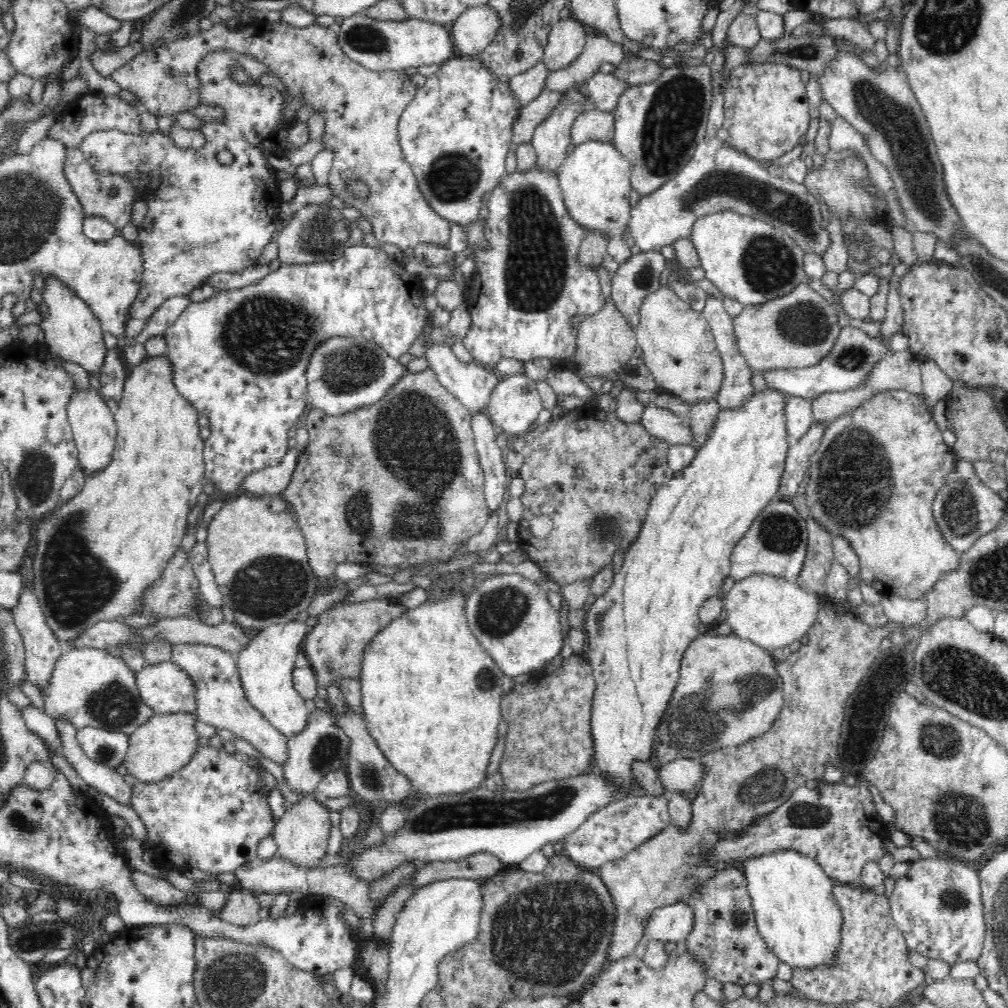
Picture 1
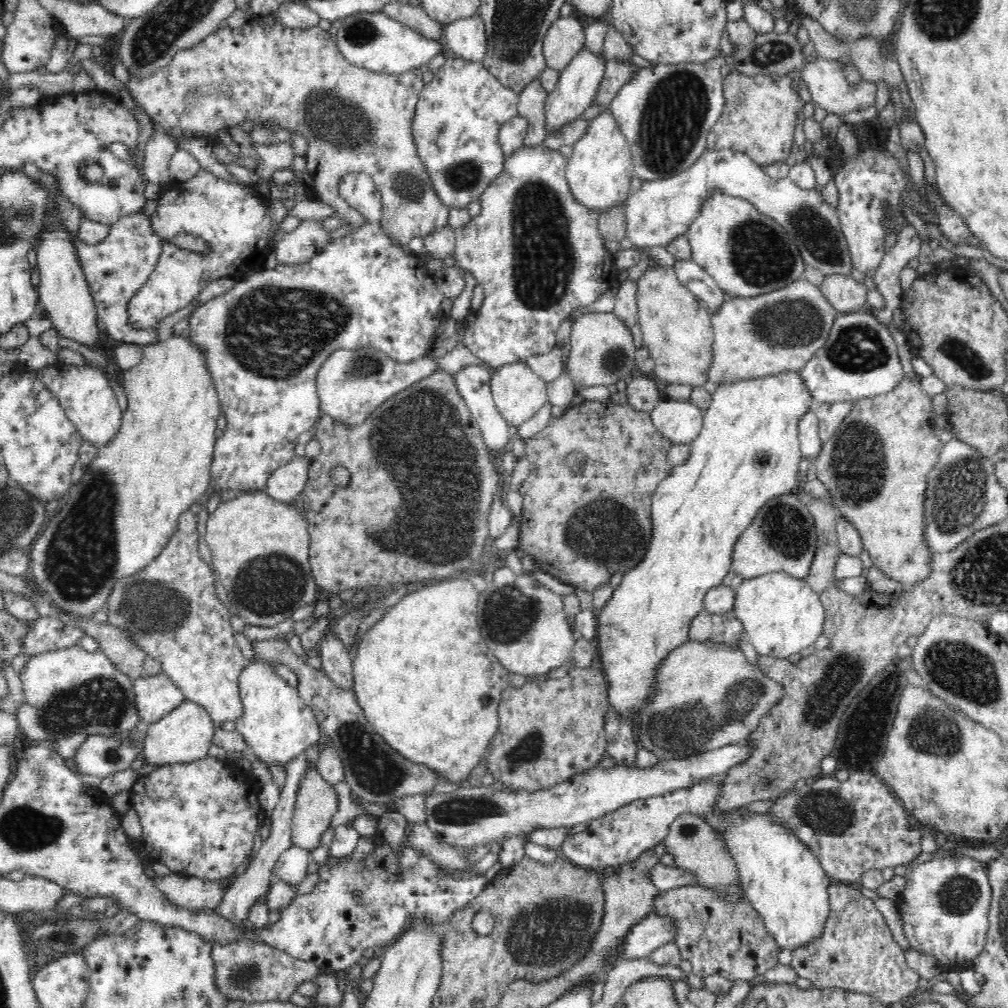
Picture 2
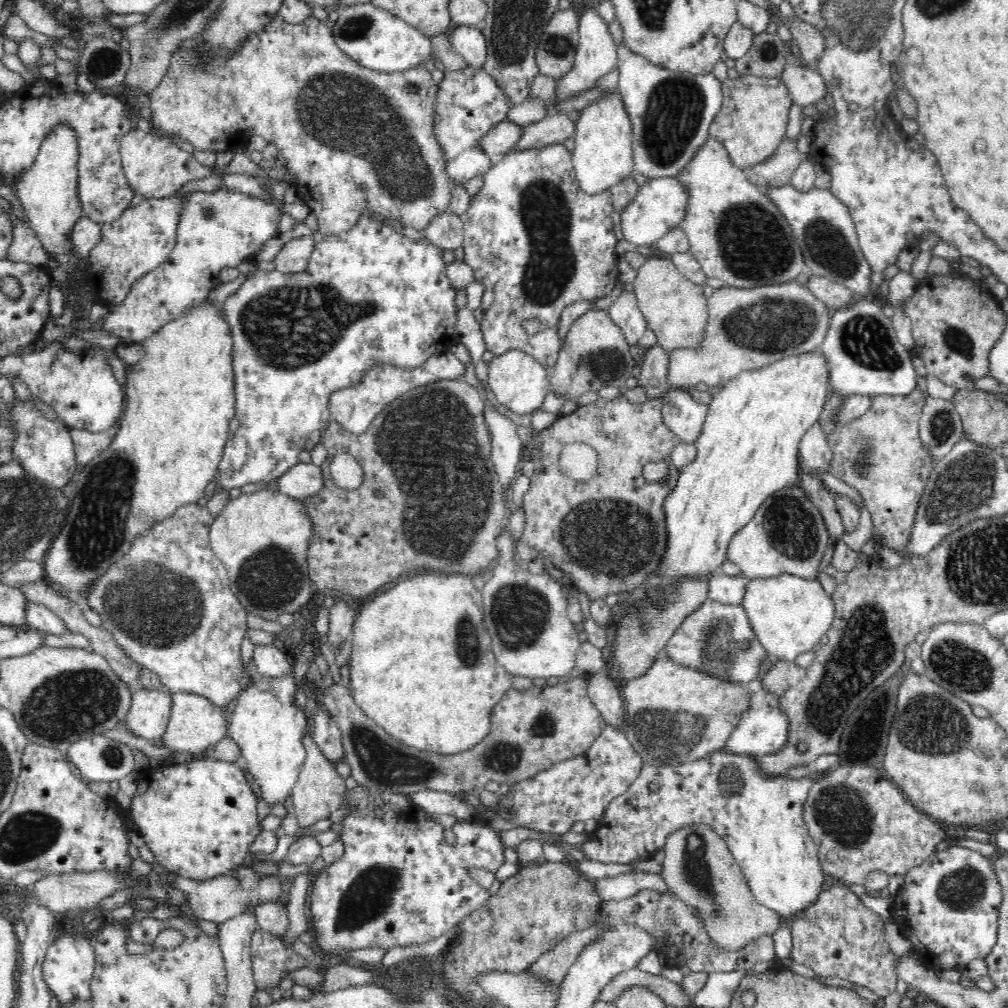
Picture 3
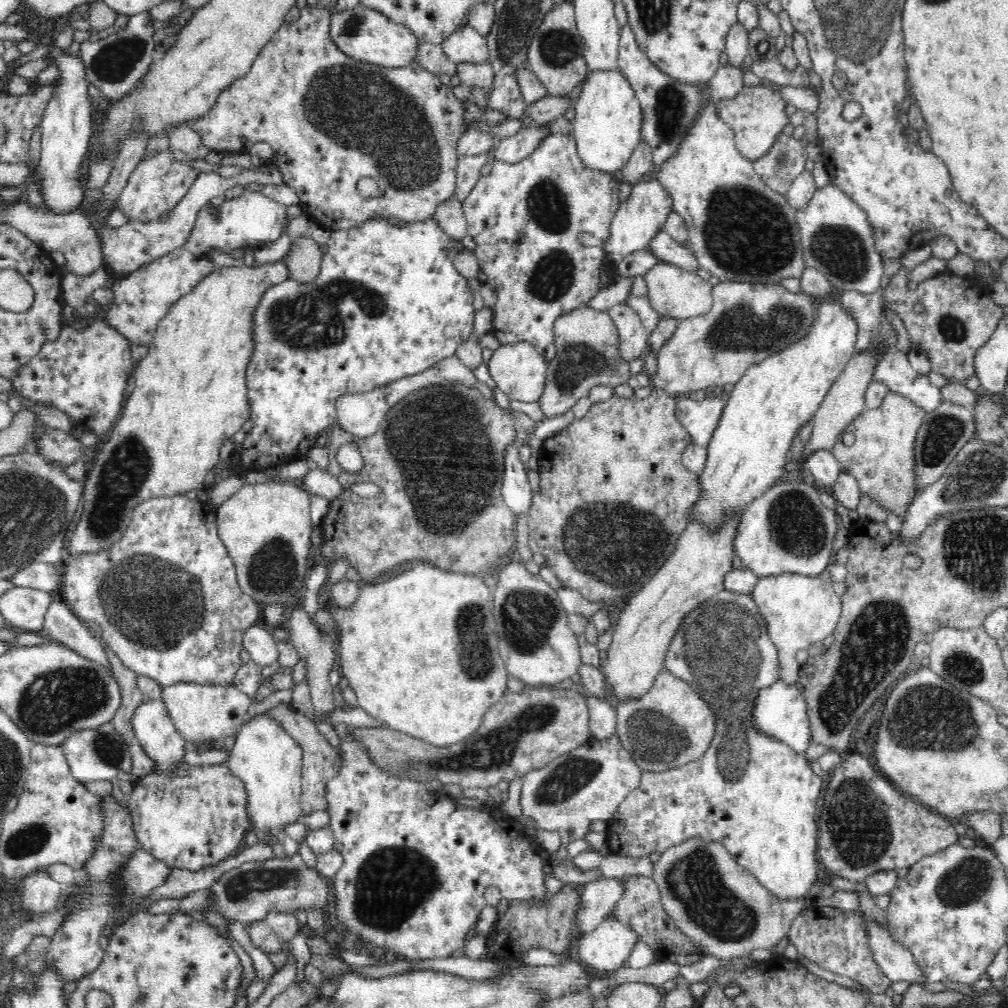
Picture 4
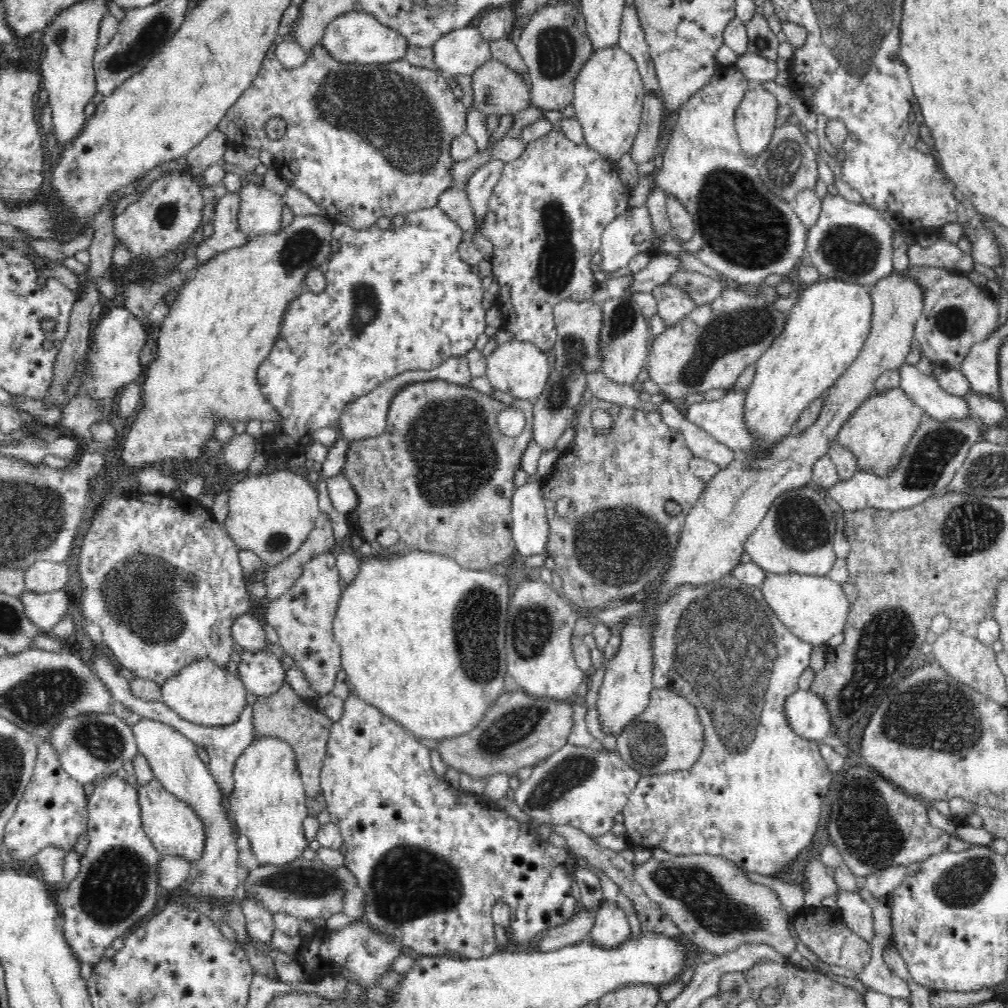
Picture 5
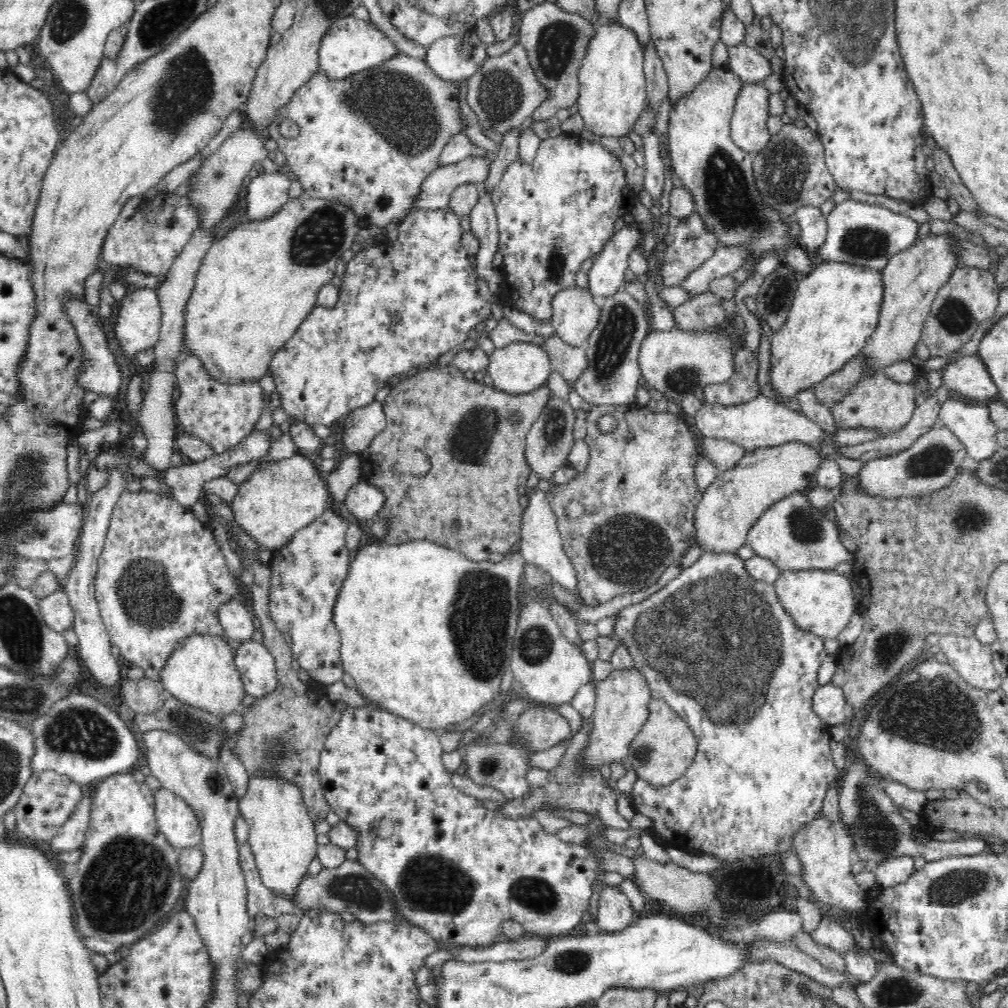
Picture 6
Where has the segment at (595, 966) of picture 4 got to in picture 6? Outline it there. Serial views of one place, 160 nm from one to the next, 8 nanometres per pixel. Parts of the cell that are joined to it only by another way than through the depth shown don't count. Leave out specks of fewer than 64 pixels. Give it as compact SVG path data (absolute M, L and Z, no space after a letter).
M608 885L602 888L598 908L598 928L604 934L624 931L635 923L641 914L632 907L623 885Z

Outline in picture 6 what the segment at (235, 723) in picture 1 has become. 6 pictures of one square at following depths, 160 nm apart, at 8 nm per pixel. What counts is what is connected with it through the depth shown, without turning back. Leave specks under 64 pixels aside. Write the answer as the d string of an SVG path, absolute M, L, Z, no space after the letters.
M126 488L121 492L120 498L114 504L113 513L109 520L108 532L106 533L104 546L100 550L100 556L98 562L96 562L96 574L95 576L95 597L97 600L97 606L101 619L105 624L105 630L109 635L109 639L114 646L120 648L120 654L124 658L124 664L132 662L135 666L140 666L144 669L144 674L148 678L154 680L160 679L160 672L164 664L167 663L168 658L176 648L183 644L183 641L192 634L219 634L223 636L222 625L218 619L217 612L220 604L227 603L229 599L235 598L238 592L241 590L241 584L232 575L224 556L220 553L220 548L216 544L216 540L210 531L208 525L204 526L194 517L191 510L188 510L182 505L176 502L172 496L162 496L158 492L147 491L142 489L137 492L130 492Z

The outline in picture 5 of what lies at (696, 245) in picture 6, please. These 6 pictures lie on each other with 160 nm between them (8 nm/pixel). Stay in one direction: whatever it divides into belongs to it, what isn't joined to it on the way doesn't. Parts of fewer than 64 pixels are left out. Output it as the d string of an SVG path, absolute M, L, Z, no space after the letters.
M666 253L658 255L649 262L639 273L633 273L633 283L631 290L638 292L652 292L654 288L661 284L668 283L672 272L678 272L683 267L679 255Z

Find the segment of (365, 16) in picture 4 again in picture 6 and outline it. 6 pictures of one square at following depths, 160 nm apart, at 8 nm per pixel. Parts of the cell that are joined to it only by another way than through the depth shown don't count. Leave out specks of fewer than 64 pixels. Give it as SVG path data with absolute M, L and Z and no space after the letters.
M353 15L336 20L322 37L319 48L318 71L328 76L328 79L340 80L352 78L363 70L377 67L379 64L390 60L398 52L392 40L384 35L381 28L372 22L364 22Z

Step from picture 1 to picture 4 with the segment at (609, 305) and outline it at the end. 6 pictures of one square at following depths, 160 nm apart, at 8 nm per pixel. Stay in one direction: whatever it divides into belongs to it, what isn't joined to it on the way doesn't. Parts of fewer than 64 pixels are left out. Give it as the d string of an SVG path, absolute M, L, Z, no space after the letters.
M582 306L561 315L553 328L556 354L547 364L547 382L538 403L543 416L549 418L565 414L580 400L586 398L594 386L618 386L628 383L631 378L629 364L619 354L619 337L611 317L606 311L598 311Z

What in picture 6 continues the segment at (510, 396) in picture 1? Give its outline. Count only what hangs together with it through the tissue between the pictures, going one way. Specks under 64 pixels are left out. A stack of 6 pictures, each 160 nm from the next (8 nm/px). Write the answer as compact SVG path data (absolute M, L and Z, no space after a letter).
M517 341L494 350L489 356L486 372L492 378L493 386L498 390L508 394L526 394L544 385L549 380L553 369L546 351L531 343Z

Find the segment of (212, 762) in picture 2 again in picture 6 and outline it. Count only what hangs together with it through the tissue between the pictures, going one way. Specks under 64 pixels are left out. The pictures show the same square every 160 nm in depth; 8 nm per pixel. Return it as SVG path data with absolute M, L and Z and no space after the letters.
M163 787L154 794L154 799L157 828L174 849L195 848L202 844L202 828L186 801Z

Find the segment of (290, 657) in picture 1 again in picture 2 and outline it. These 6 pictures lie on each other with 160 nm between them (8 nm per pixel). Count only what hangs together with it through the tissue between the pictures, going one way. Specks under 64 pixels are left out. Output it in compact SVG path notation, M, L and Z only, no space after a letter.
M247 661L239 674L239 689L244 716L235 723L236 730L244 735L246 744L266 765L277 762L283 768L287 760L323 737L314 713L300 698L298 689L278 675L272 662Z

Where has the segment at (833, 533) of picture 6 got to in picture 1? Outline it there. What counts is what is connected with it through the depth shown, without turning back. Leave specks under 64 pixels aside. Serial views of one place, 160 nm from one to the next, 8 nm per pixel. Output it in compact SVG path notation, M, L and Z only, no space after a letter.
M770 500L764 510L753 520L732 551L729 576L734 581L743 580L752 573L778 576L794 581L801 571L806 556L807 521L788 500Z

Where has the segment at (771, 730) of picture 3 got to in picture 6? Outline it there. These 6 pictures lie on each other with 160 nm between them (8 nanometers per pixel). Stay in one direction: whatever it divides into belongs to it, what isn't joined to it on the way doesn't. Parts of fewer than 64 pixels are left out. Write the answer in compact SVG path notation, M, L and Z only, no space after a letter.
M832 681L820 685L813 694L811 710L828 726L842 724L846 720L847 700L843 690Z

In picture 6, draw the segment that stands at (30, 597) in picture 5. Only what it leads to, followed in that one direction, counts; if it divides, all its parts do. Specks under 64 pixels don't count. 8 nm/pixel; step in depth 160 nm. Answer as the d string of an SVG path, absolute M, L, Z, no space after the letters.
M60 588L52 594L39 599L43 619L57 633L64 634L73 628L75 614L68 595Z

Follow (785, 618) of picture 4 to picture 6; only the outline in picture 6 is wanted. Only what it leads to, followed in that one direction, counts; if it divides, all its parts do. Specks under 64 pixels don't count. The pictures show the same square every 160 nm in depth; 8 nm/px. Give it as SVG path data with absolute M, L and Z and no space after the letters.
M835 569L784 570L776 579L774 588L779 602L801 630L811 632L820 638L836 638L848 626L852 614L858 612L858 602L854 600L852 586L854 579L854 575L846 576Z

